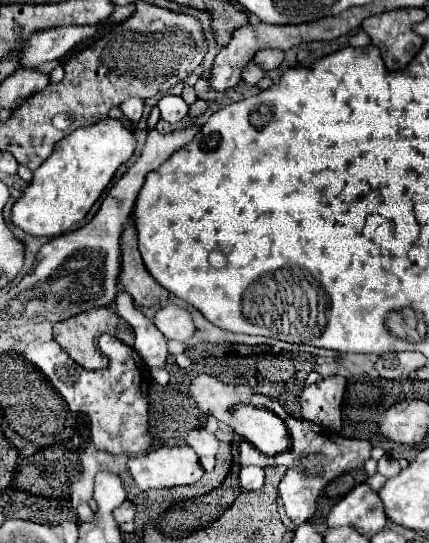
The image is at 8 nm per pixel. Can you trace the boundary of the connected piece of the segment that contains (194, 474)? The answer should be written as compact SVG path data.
M160 447L146 455L130 457L128 469L142 491L192 485L204 471L190 447Z

